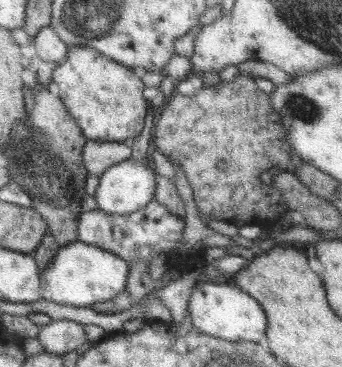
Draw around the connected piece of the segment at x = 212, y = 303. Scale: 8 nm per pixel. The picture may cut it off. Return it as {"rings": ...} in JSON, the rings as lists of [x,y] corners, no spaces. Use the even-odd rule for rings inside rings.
{"rings":[[[199,281],[189,303],[189,317],[202,332],[228,341],[255,341],[266,347],[267,316],[262,306],[246,290],[231,284]]]}

